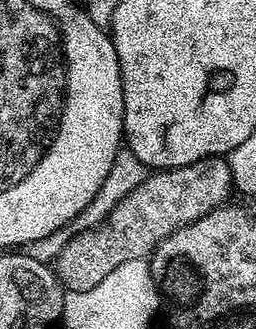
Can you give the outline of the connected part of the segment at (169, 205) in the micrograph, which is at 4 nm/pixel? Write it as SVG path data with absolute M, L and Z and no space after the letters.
M222 156L207 157L204 161L198 161L185 167L176 169L160 169L148 175L139 186L134 187L133 191L125 195L123 199L111 211L102 222L93 226L91 229L79 233L65 244L64 250L53 262L56 277L64 290L72 293L89 291L109 275L109 271L117 271L121 263L130 261L142 261L150 258L155 248L169 239L181 227L191 225L203 215L209 215L209 211L219 209L232 200L233 182L231 180L230 164Z

